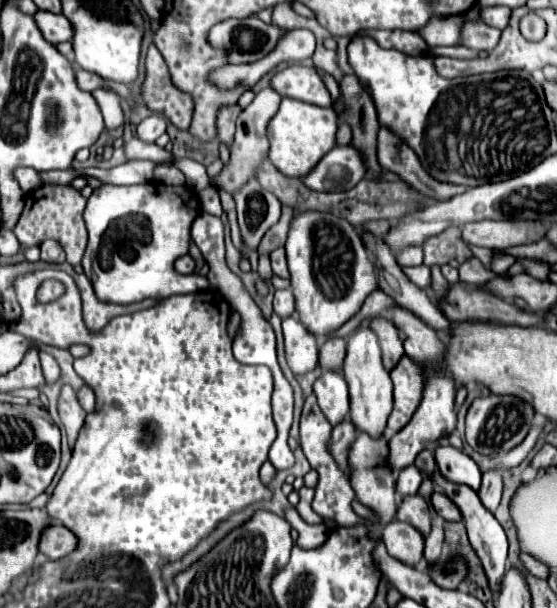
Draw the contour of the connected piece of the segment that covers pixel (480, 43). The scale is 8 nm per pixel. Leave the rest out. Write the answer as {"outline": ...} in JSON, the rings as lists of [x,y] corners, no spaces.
{"outline":[[[465,22],[463,26],[463,42],[467,48],[491,52],[501,38],[501,30],[487,26],[483,22]]]}

